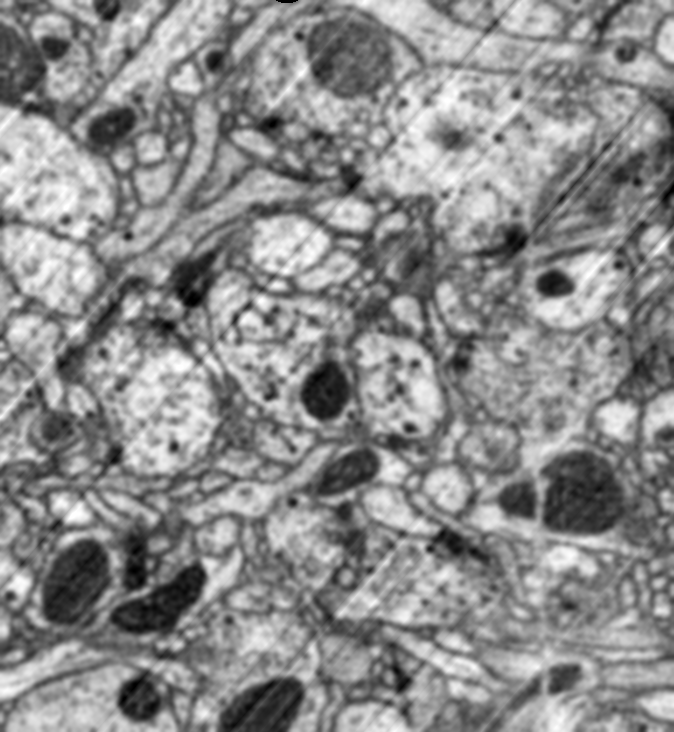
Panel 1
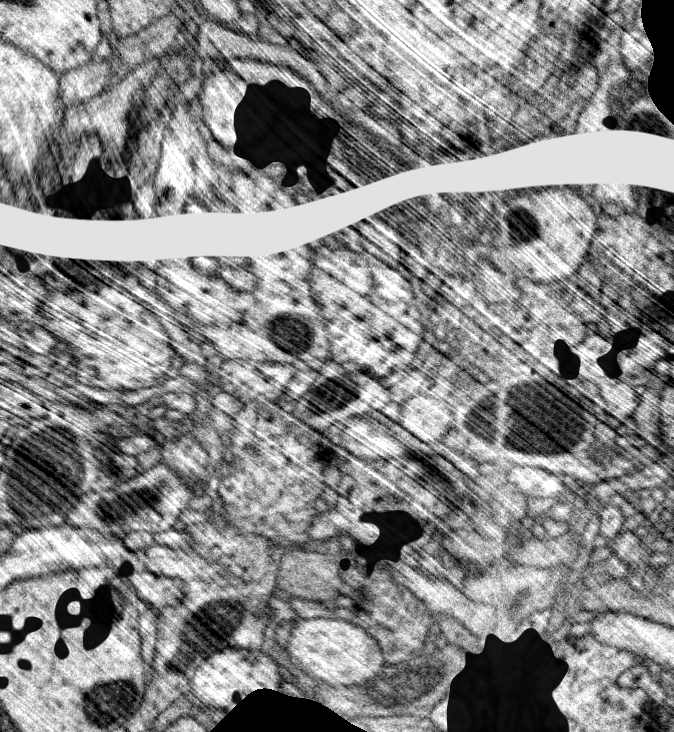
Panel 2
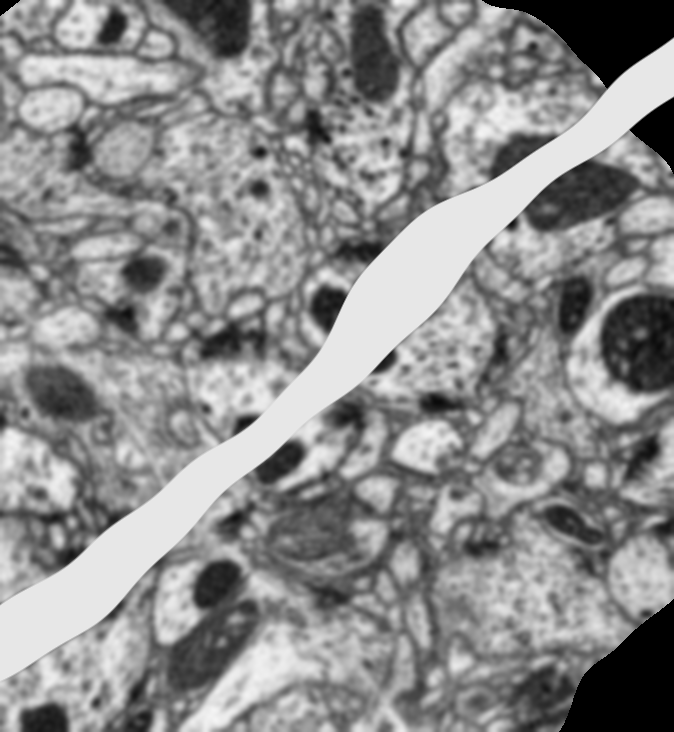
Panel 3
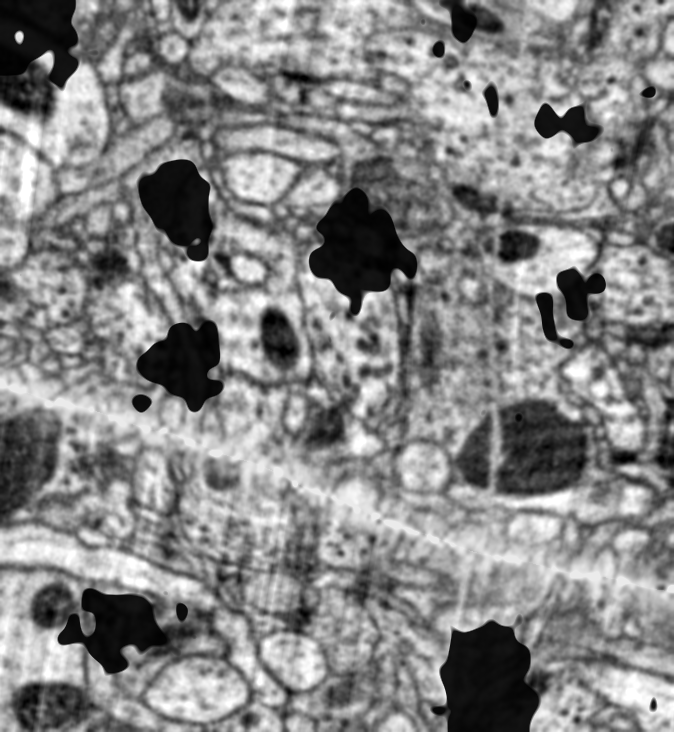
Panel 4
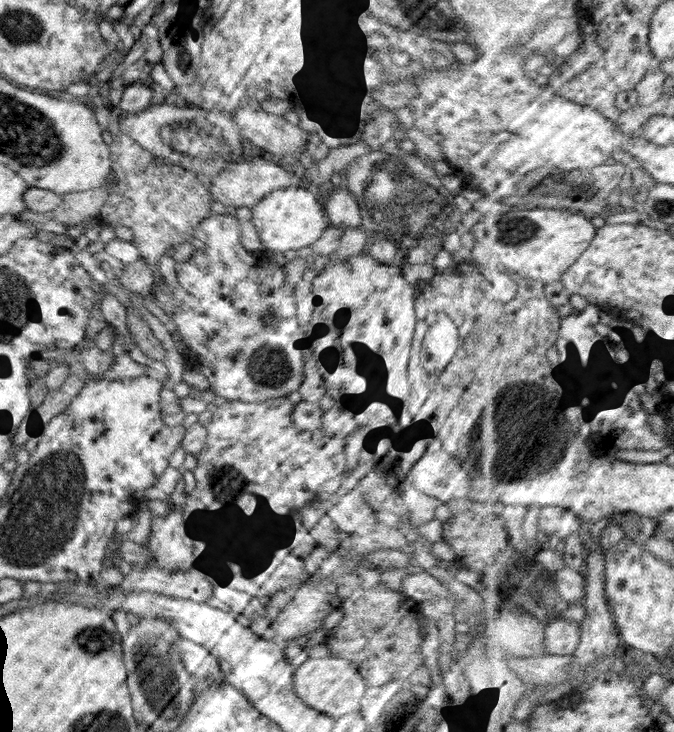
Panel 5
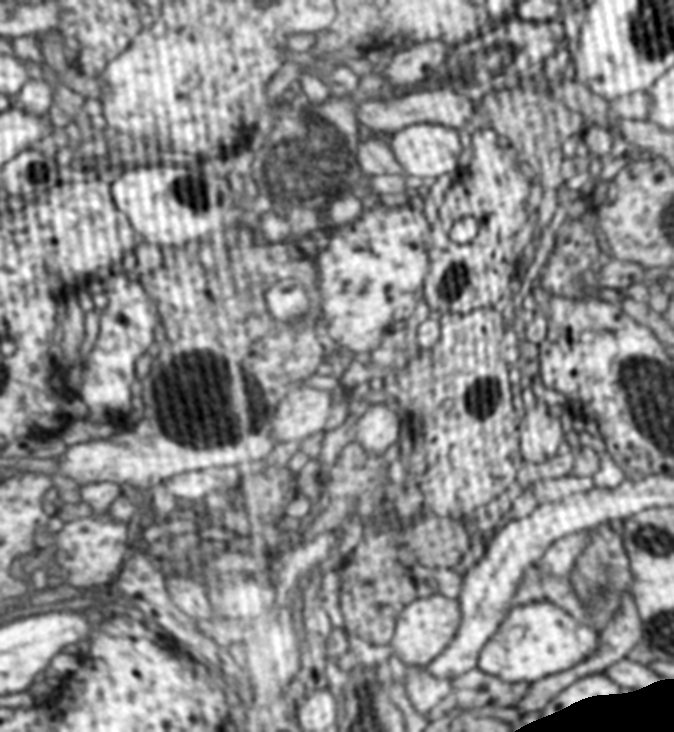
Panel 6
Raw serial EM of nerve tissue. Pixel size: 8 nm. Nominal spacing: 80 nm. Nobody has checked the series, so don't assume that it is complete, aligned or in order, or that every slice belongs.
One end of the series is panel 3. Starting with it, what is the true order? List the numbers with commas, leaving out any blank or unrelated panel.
3, 5, 6, 4, 2, 1

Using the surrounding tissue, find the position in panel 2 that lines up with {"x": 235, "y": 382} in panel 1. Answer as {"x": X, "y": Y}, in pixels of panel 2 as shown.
{"x": 187, "y": 318}

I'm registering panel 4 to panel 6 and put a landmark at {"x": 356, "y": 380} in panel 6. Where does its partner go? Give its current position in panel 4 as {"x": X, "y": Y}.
{"x": 379, "y": 451}

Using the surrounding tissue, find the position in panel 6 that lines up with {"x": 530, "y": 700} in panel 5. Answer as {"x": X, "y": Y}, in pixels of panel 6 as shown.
{"x": 223, "y": 664}

